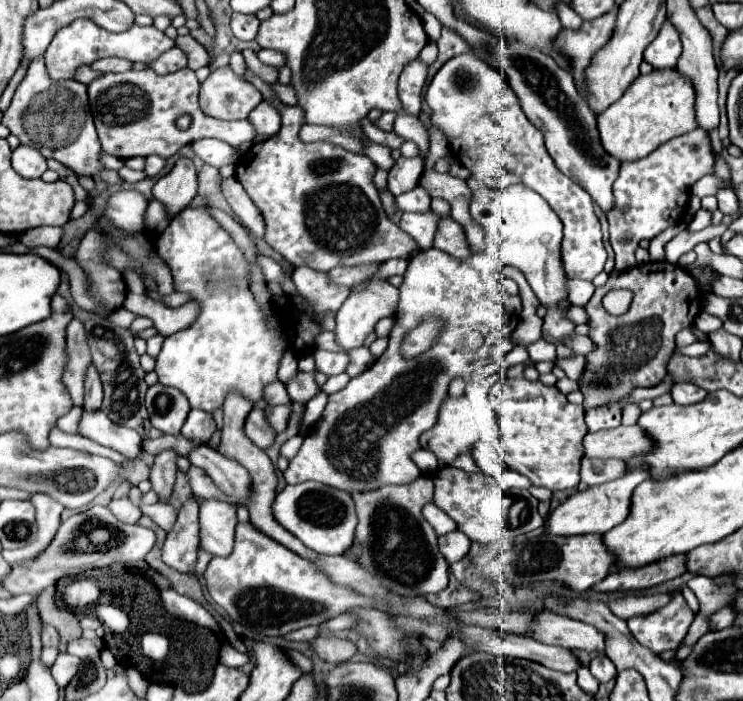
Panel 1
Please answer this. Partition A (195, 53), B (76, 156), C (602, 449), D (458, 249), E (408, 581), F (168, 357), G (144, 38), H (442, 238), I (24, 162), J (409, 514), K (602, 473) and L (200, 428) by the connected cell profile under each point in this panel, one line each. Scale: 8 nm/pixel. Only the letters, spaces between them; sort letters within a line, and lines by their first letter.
A
B
C
D H
E J
F
G
I
K
L

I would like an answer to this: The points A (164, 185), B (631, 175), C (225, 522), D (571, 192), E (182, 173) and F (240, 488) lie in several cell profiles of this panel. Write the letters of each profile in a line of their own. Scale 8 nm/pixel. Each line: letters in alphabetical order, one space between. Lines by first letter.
A E
B
C
D
F

